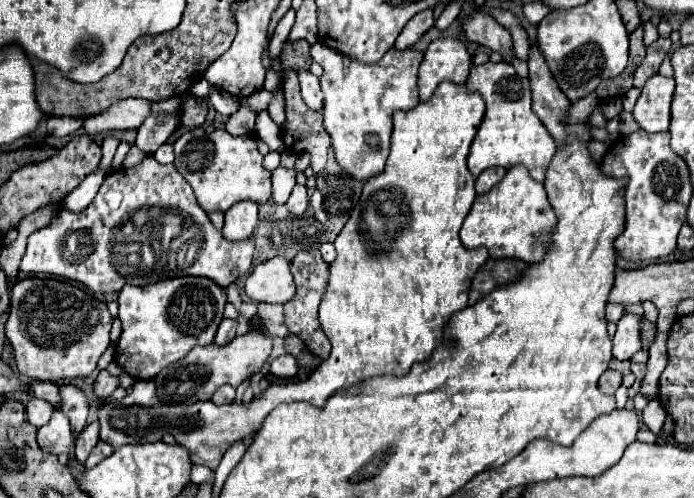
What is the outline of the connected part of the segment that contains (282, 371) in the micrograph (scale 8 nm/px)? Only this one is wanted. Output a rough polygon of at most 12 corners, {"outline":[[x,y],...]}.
{"outline":[[282,354],[270,362],[276,376],[294,376],[298,364],[290,354]]}

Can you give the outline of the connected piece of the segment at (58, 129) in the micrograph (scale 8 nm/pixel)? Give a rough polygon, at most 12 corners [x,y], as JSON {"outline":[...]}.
{"outline":[[48,118],[48,134],[64,138],[82,126],[78,118]]}

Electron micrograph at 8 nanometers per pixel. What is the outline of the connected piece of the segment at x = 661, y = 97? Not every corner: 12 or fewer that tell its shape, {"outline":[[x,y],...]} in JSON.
{"outline":[[654,74],[632,110],[646,132],[664,132],[676,82]]}

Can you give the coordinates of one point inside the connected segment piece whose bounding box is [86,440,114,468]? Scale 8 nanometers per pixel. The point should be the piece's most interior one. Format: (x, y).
(102, 450)

